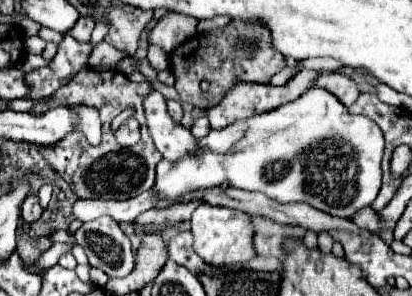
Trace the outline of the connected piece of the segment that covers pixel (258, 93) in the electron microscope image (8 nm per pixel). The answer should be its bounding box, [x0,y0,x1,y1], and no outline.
[207,69,321,129]

